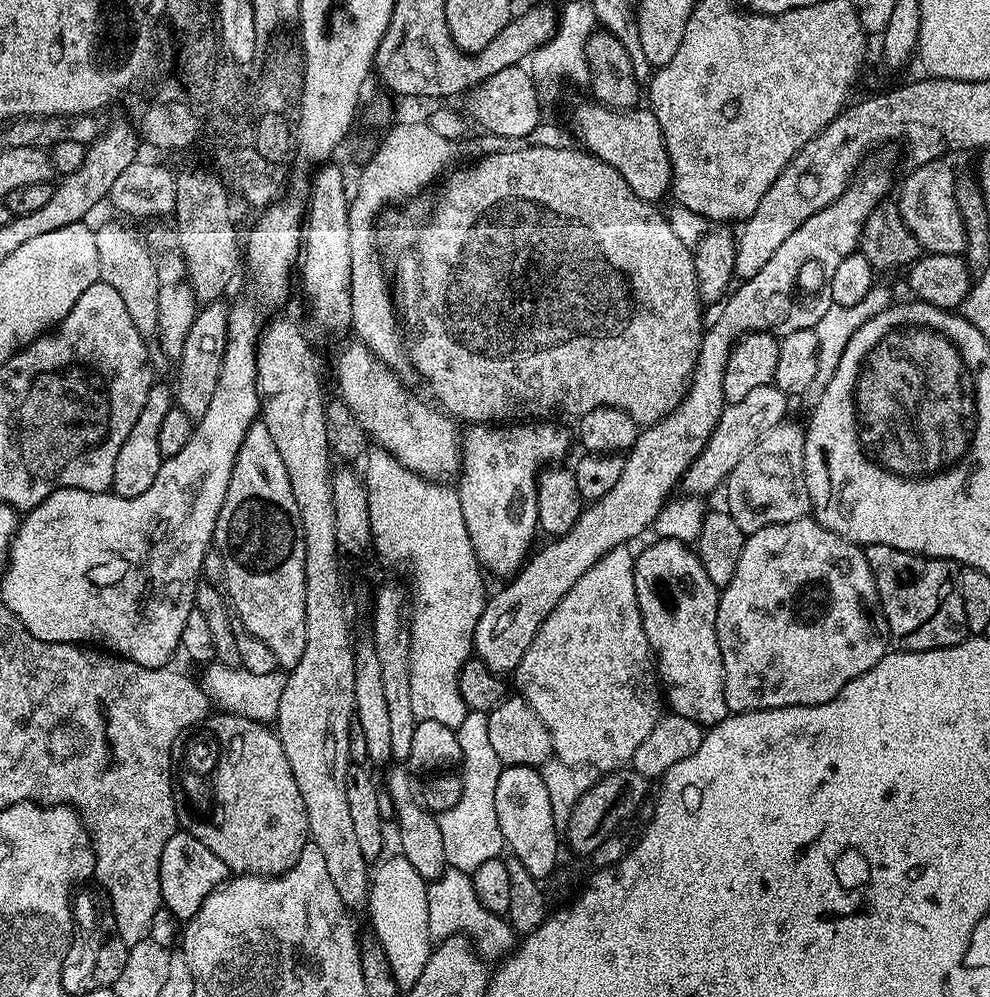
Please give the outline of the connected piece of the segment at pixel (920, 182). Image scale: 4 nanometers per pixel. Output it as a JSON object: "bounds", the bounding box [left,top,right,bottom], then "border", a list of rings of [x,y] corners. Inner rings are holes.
{"bounds":[898,159,964,254],"border":[[[938,159],[926,165],[913,167],[905,178],[904,185],[900,188],[900,200],[898,207],[902,222],[914,234],[914,238],[919,242],[921,249],[925,253],[937,252],[938,254],[960,254],[964,250],[964,219],[958,214],[958,206],[954,202],[954,190],[956,189],[957,173],[952,172],[952,168],[943,159]]]}

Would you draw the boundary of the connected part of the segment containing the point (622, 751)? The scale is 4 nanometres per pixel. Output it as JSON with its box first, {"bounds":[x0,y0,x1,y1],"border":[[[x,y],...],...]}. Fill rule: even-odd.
{"bounds":[514,546,662,774],"border":[[[628,546],[610,550],[598,562],[594,562],[594,566],[590,566],[590,570],[586,570],[586,574],[582,574],[582,578],[578,578],[578,582],[574,582],[574,586],[570,586],[570,594],[566,594],[560,599],[558,606],[554,606],[554,610],[550,610],[546,622],[542,622],[534,642],[530,642],[530,650],[526,650],[522,662],[516,667],[514,673],[517,688],[515,691],[532,707],[534,714],[538,714],[538,718],[542,718],[546,730],[550,730],[555,759],[567,764],[585,764],[604,774],[623,768],[631,761],[634,750],[638,750],[638,745],[646,738],[646,734],[650,734],[650,730],[654,730],[654,726],[662,715],[662,709],[660,709],[660,704],[662,708],[662,688],[658,683],[658,672],[654,667],[652,650],[648,647],[646,630],[642,626],[642,614],[638,610],[638,598],[634,586],[635,565],[636,557],[633,549]]]}

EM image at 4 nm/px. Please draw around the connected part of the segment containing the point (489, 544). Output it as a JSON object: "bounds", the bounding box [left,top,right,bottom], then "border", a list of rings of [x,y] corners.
{"bounds":[458,422,568,578],"border":[[[512,422],[507,426],[473,424],[467,429],[469,432],[463,433],[462,463],[458,473],[462,518],[466,518],[466,530],[481,569],[492,571],[496,576],[508,578],[519,572],[533,551],[532,539],[538,536],[540,523],[536,505],[537,479],[545,466],[563,461],[560,459],[568,452],[567,430],[552,423],[556,422]]]}

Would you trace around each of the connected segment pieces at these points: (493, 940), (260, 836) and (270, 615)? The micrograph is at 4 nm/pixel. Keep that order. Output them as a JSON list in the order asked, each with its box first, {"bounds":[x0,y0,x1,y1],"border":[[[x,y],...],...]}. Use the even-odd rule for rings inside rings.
[{"bounds":[428,868,516,961],"border":[[[455,868],[445,869],[442,876],[428,884],[428,926],[433,943],[450,937],[467,935],[473,947],[487,961],[495,961],[515,949],[516,933],[507,919],[494,911],[488,911],[478,901],[469,873]],[[493,959],[493,960],[492,960]]]},{"bounds":[186,711,310,876],"border":[[[221,711],[217,715],[209,715],[206,721],[211,728],[216,728],[216,732],[220,732],[220,740],[224,740],[224,764],[220,764],[220,780],[216,784],[216,796],[220,796],[220,808],[216,808],[216,824],[192,824],[186,831],[194,834],[194,838],[198,838],[198,842],[202,842],[202,846],[214,850],[214,854],[218,854],[218,858],[222,858],[222,862],[226,862],[229,873],[242,876],[280,876],[283,872],[289,872],[294,866],[294,862],[298,862],[304,845],[309,843],[310,840],[306,806],[302,806],[302,794],[298,794],[298,782],[294,782],[290,762],[286,762],[286,750],[282,750],[280,737],[271,727],[244,716],[237,716],[232,712]]]},{"bounds":[214,422,306,670],"border":[[[263,422],[252,424],[242,438],[242,446],[230,474],[230,484],[226,486],[226,498],[218,514],[214,548],[224,563],[222,584],[235,619],[240,620],[242,626],[258,638],[258,642],[263,642],[274,653],[281,669],[291,670],[298,666],[298,662],[302,662],[302,650],[306,650],[304,534],[300,531],[298,506],[294,506],[294,490],[290,490],[286,466],[282,466],[282,458],[270,439],[270,430],[266,430]]]}]

